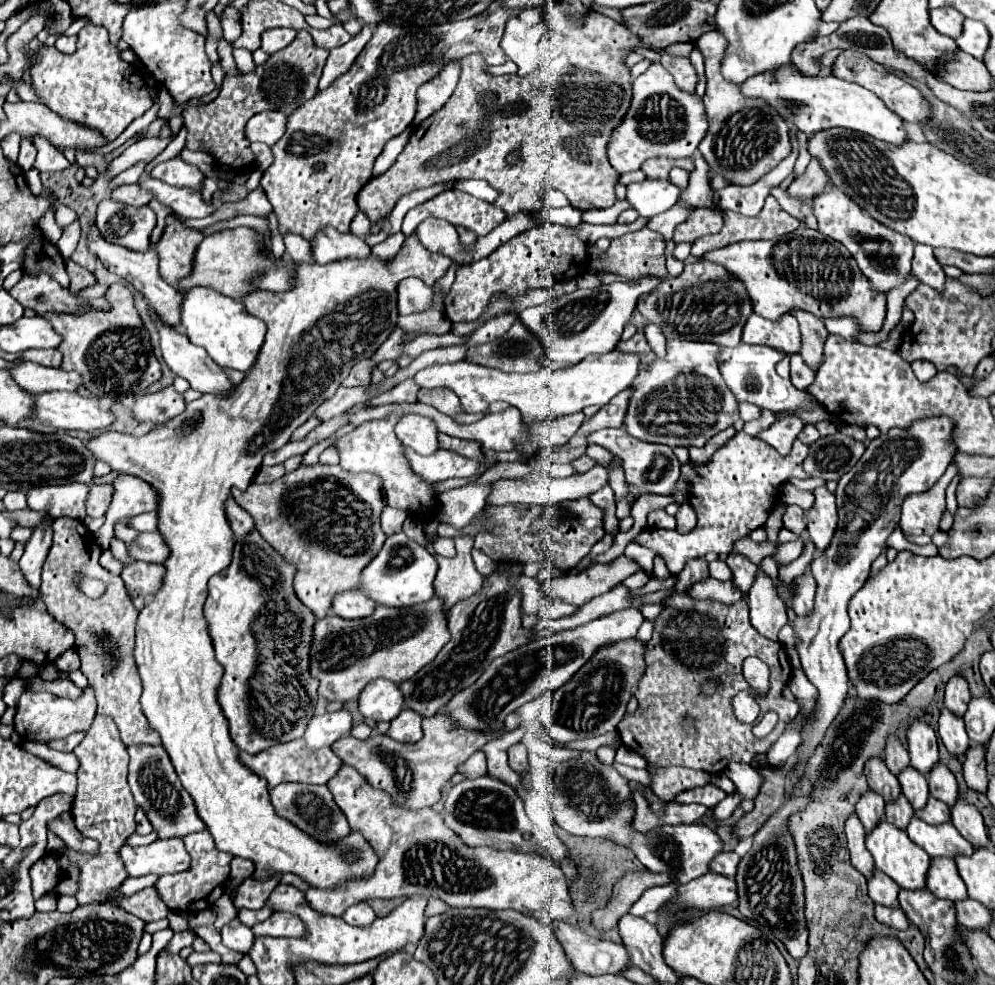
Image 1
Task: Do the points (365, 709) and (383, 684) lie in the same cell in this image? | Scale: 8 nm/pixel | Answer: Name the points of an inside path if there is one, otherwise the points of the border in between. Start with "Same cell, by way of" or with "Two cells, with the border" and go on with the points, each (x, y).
Same cell, by way of (368, 704)

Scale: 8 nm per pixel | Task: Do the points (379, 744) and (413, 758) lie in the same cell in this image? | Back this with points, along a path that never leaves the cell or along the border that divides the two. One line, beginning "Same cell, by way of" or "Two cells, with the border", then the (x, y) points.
Same cell, by way of (396, 746)

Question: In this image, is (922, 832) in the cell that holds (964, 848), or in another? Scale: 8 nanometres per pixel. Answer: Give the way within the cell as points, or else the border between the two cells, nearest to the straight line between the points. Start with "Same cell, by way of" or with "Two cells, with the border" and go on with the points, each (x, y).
Same cell, by way of (960, 844)

